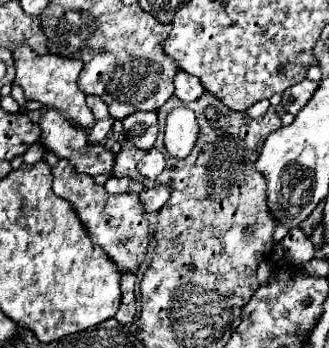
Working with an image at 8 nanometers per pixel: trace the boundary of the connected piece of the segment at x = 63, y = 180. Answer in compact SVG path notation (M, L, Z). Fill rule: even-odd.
M59 160L53 168L53 192L67 202L71 202L75 214L83 222L95 246L103 248L105 254L117 264L121 274L131 272L137 274L141 262L145 260L147 246L151 242L149 220L145 216L145 208L141 208L141 198L135 192L129 194L109 194L101 184L95 184L91 176L79 174L69 160Z

